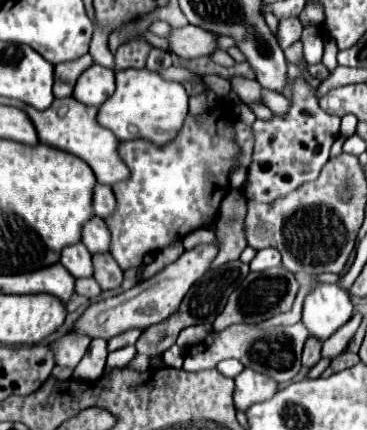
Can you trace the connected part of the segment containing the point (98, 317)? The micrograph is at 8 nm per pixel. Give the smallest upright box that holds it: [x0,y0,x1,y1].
[74,239,220,339]

